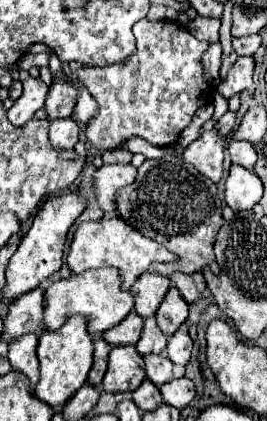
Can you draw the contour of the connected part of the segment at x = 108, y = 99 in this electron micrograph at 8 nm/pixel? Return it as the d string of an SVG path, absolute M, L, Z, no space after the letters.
M141 19L133 25L137 49L121 63L107 67L83 67L75 75L87 85L99 103L99 113L89 121L85 137L95 149L115 149L125 139L139 135L157 147L175 143L191 123L197 109L213 101L215 85L203 69L207 41L199 41L185 27L173 21L151 23Z

